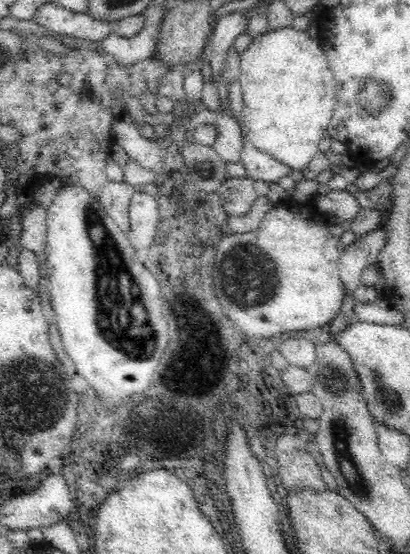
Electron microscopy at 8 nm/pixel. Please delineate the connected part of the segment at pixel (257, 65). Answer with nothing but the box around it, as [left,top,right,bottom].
[238,26,336,171]

